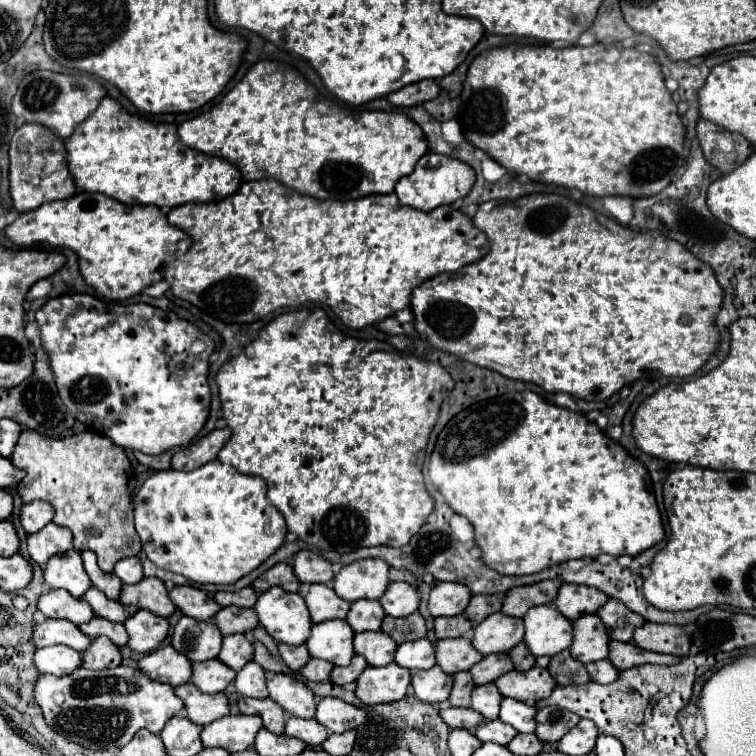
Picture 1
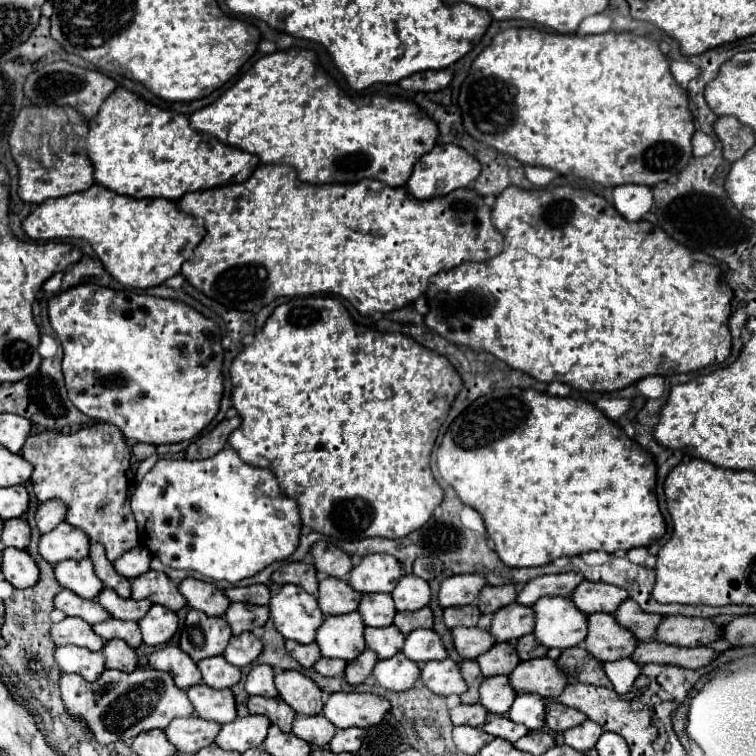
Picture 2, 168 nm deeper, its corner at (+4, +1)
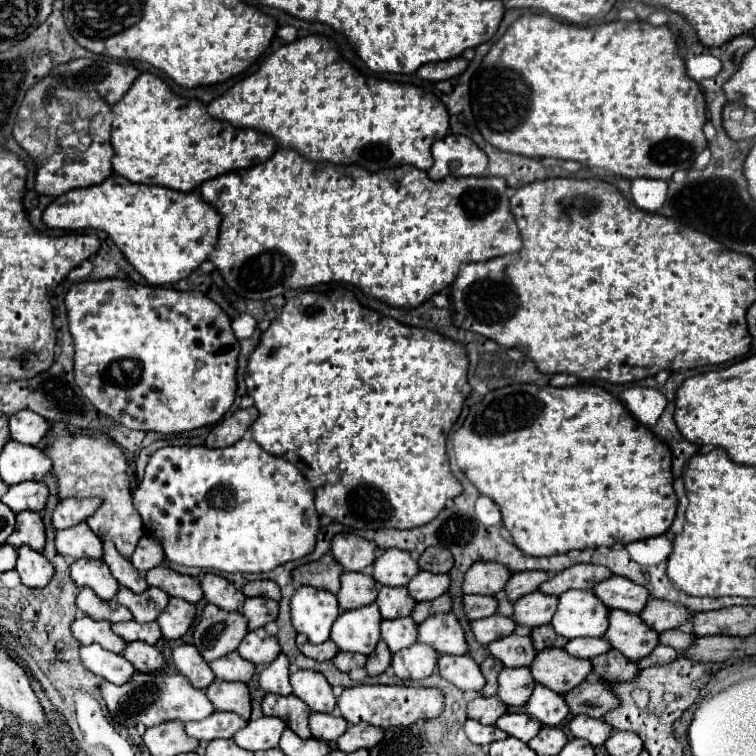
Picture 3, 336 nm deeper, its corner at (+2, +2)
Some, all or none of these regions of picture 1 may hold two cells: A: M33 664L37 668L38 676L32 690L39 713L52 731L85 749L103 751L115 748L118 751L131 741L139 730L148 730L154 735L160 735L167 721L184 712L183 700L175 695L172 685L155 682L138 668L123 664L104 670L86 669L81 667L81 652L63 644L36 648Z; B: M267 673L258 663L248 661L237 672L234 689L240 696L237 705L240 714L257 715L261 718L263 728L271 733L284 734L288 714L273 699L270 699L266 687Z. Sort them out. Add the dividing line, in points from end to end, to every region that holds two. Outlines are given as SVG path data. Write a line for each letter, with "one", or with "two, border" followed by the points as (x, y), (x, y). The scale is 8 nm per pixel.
A: two, border (80, 666), (60, 676), (48, 673), (38, 674)
B: two, border (240, 696), (256, 698), (268, 696)

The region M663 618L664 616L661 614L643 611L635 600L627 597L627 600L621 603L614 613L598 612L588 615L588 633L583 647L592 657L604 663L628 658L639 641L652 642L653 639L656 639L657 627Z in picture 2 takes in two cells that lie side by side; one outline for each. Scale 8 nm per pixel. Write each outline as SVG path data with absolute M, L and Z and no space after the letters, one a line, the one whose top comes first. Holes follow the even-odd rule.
M628 597L614 612L614 616L619 625L631 631L641 642L652 642L656 639L657 627L664 618L661 614L643 611L635 600Z
M614 613L588 615L588 633L583 647L600 662L622 660L632 655L639 644L631 631L619 625Z

